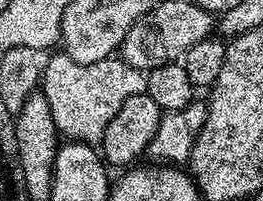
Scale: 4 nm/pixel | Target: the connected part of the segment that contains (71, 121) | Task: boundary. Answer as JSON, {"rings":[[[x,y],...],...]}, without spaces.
{"rings":[[[62,51],[46,58],[41,78],[41,92],[49,99],[49,111],[57,131],[67,141],[84,141],[87,145],[102,142],[105,127],[127,100],[147,91],[147,73],[112,55],[97,63],[77,63]]]}

